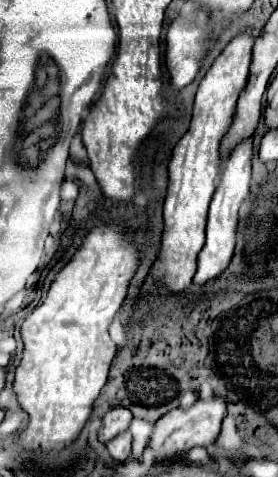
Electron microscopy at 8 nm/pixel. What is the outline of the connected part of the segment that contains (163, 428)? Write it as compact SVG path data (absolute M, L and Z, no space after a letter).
M212 396L212 398L206 398L206 400L198 400L188 410L176 408L176 410L164 414L156 422L156 430L150 438L150 448L154 450L156 460L168 458L168 456L180 454L180 452L188 452L194 446L204 446L204 448L210 446L220 434L222 420L226 416L226 406L228 406L228 400L224 396Z

